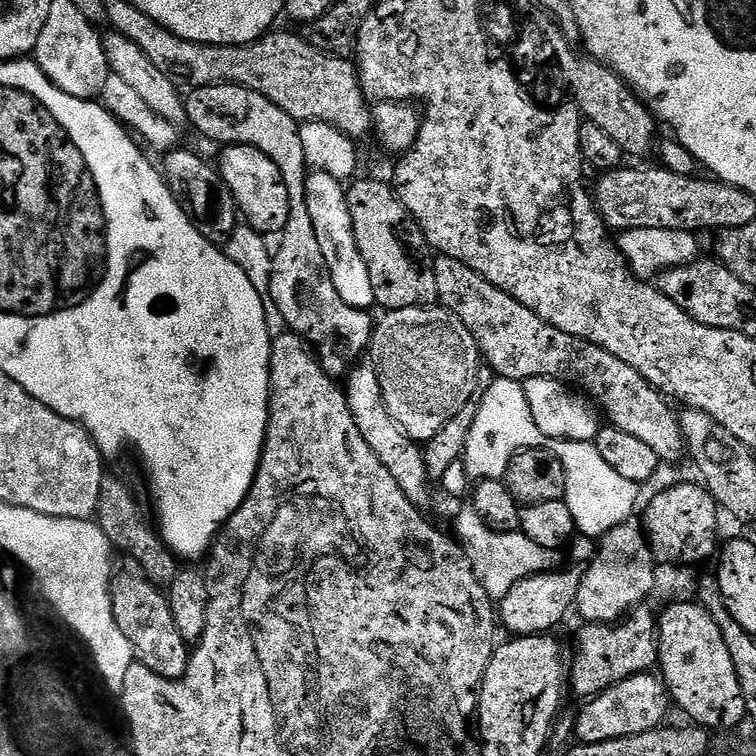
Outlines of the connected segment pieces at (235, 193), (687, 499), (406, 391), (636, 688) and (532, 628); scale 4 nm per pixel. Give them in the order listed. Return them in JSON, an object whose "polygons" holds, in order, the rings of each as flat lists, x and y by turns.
{"polygons":[[[229,144,221,147,220,168,218,176,224,179,228,187,231,203,238,209,243,223,261,234,268,232,283,233,288,225,288,212,292,208,292,201,288,199,288,191,284,185,282,174,262,150,254,150,254,146,245,144]],[[681,482,658,494,642,515,642,530,648,538,653,559,658,564,695,566,712,554,714,556,720,544,719,511,711,492,700,484]],[[398,308,383,315,372,329,370,360,382,386,384,405,410,439,427,442,458,410,469,407,476,363,482,360,480,349,470,330,445,308]],[[641,674,610,685,602,695,591,697,585,704,588,705,580,713,575,713,574,736,581,744,593,744,626,738,626,734,646,734,646,730,661,727,670,709,670,697,659,675]],[[585,559,574,563,564,572,549,570,530,578,523,579,515,584,500,601,498,606,498,618,505,628,514,636,545,635,553,631,566,616,571,613,575,605,575,595,580,581,589,570,590,562]]]}

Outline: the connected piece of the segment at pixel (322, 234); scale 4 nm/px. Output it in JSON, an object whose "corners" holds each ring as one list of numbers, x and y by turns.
{"corners":[[309,171,304,181,304,201,310,214,310,222,314,226,314,234,318,238,318,246,322,250,328,277,332,280,334,290,338,290,338,298,355,308,371,309,376,304,374,286,370,286,366,262,362,262,352,234,345,185,325,172]]}

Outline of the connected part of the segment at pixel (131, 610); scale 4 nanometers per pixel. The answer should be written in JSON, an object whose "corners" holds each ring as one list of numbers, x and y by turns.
{"corners":[[139,574,117,575,108,589,108,605,112,607,112,618,118,630,126,634,126,642,130,644,135,663,167,680,178,680,183,676,190,648,180,637,178,626,170,614,168,597,163,591,153,587]]}

